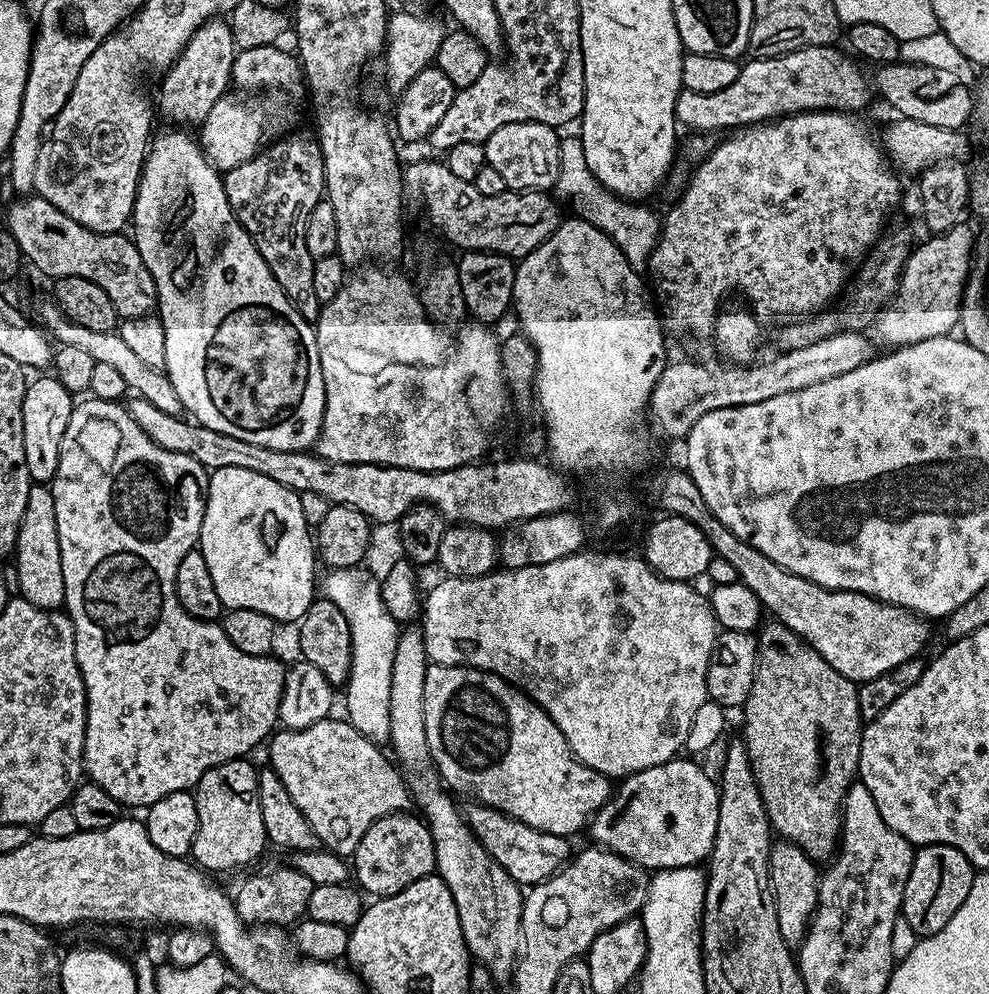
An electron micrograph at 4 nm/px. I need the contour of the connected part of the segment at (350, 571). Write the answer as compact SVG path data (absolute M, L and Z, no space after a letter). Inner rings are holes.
M359 567L333 568L327 573L324 584L322 580L323 599L334 602L342 614L346 614L346 622L350 622L352 635L352 665L348 675L346 691L348 691L348 713L346 719L355 726L367 740L384 746L390 741L390 673L394 670L394 650L398 648L398 638L402 628L386 610L386 602L382 602L380 593L380 580L372 577L370 573L362 572Z

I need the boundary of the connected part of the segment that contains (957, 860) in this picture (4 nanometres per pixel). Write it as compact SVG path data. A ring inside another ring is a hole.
M925 844L917 847L914 866L910 866L910 878L906 878L904 901L900 907L902 918L910 922L910 930L914 930L920 938L938 934L938 930L942 930L942 926L946 926L946 922L950 922L950 918L958 914L958 906L966 902L966 894L970 894L973 875L972 863L968 861L966 854L962 854L962 850L949 844Z

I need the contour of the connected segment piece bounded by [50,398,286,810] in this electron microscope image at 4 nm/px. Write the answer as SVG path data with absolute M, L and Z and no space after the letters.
M84 398L84 400L75 405L70 414L69 422L66 424L65 433L62 434L60 457L58 458L58 470L56 476L50 481L50 487L54 494L54 518L58 518L58 546L62 550L62 578L66 578L66 594L64 595L64 608L69 618L72 619L74 626L74 634L76 635L76 657L78 658L78 666L82 674L82 682L86 690L86 738L84 739L84 766L83 771L86 773L87 779L91 783L102 786L102 790L106 790L106 794L110 794L110 798L114 798L121 806L128 804L132 808L147 809L154 802L158 802L162 798L166 798L166 794L174 794L175 792L186 792L195 789L197 782L202 778L202 774L206 770L210 770L214 766L218 766L222 762L230 762L231 760L239 760L249 755L251 748L256 748L260 743L263 745L265 741L273 735L274 729L277 727L280 718L280 699L282 698L282 690L284 689L284 673L286 664L280 660L275 660L275 655L255 656L254 654L242 654L242 650L238 650L238 646L234 646L234 642L230 642L230 638L226 638L223 627L219 623L210 620L199 620L190 614L186 614L186 610L182 610L182 606L178 602L178 594L176 593L176 567L178 562L182 562L182 558L186 558L188 552L193 551L200 543L200 531L202 530L202 518L204 517L204 507L208 501L208 478L210 472L203 465L198 463L194 458L186 453L175 453L174 450L163 449L145 434L141 426L131 417L127 407L123 403L115 400L98 400L95 398Z

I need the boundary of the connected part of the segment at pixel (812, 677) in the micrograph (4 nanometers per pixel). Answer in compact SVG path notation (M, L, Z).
M779 622L771 623L765 623L758 632L760 657L756 663L754 686L750 690L750 698L746 698L746 702L742 706L742 713L744 712L742 739L748 748L748 757L752 763L754 778L758 782L762 802L766 806L766 814L772 824L773 833L777 837L789 840L791 844L798 845L811 860L828 862L838 851L838 845L842 839L844 799L848 793L848 787L857 779L860 770L860 743L862 742L865 721L860 719L860 711L858 710L858 694L856 693L858 684L857 681L838 674L838 670L834 670L834 666L830 666L830 662L826 662L826 658L822 658L822 654L818 654L818 650L809 646L801 636L794 634L794 630L790 630L786 625Z

